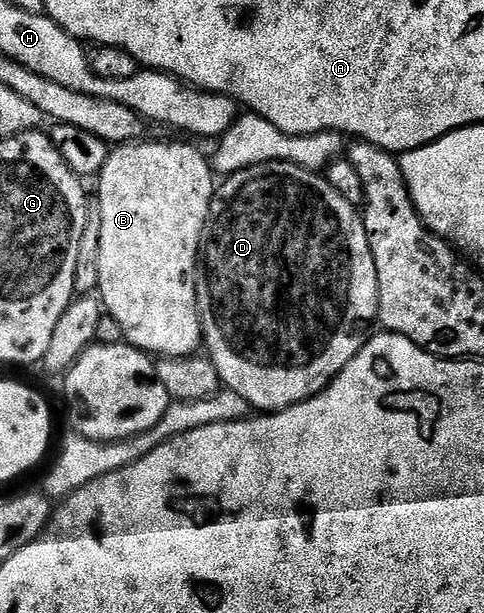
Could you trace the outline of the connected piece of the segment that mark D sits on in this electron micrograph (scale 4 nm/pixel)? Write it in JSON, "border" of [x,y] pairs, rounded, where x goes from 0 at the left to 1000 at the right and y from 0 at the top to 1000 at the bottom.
{"border":[[[541,264],[535,271],[519,271],[510,277],[492,277],[486,284],[467,285],[467,289],[450,299],[444,318],[436,328],[436,338],[432,339],[428,369],[419,374],[419,392],[411,403],[411,431],[403,449],[403,475],[407,476],[407,496],[411,498],[411,520],[419,530],[419,556],[424,560],[426,582],[434,584],[440,595],[448,600],[455,625],[459,625],[467,635],[490,639],[490,646],[504,649],[521,666],[535,672],[595,669],[597,664],[612,662],[618,656],[638,653],[651,643],[663,641],[665,636],[717,599],[721,587],[729,587],[729,581],[738,581],[738,574],[762,550],[762,540],[758,540],[758,537],[762,537],[767,530],[773,533],[783,517],[779,431],[771,431],[771,411],[762,405],[762,385],[754,378],[748,347],[744,347],[736,336],[721,333],[721,326],[713,326],[713,320],[705,320],[705,313],[696,313],[696,307],[682,303],[665,282],[649,277],[632,277],[614,268],[597,268],[595,264]]]}

